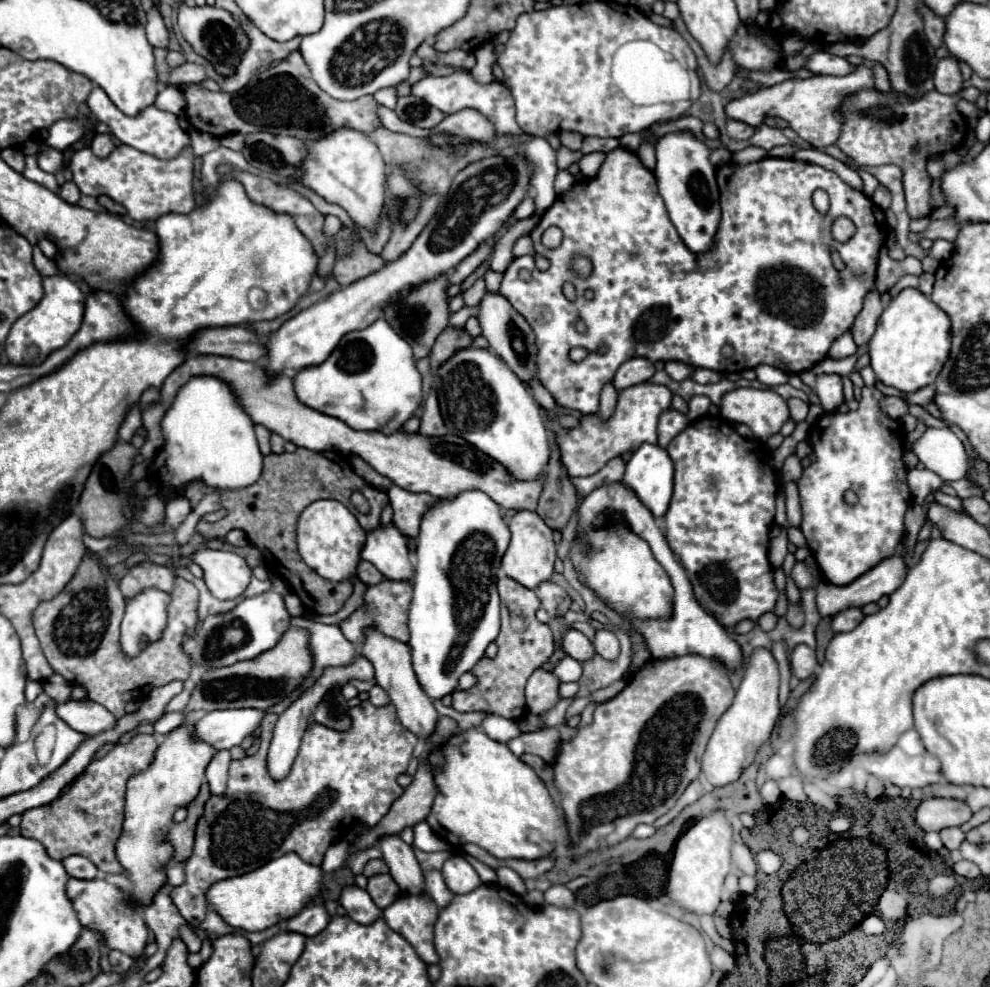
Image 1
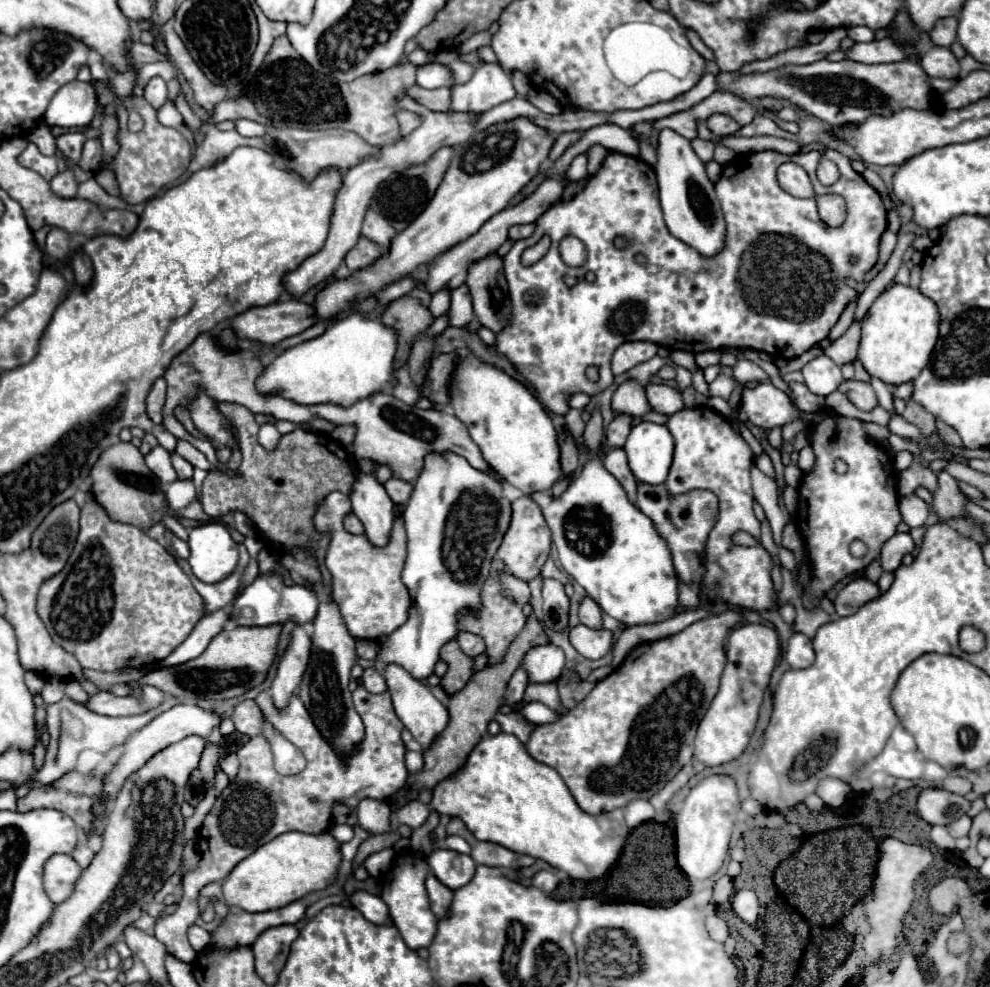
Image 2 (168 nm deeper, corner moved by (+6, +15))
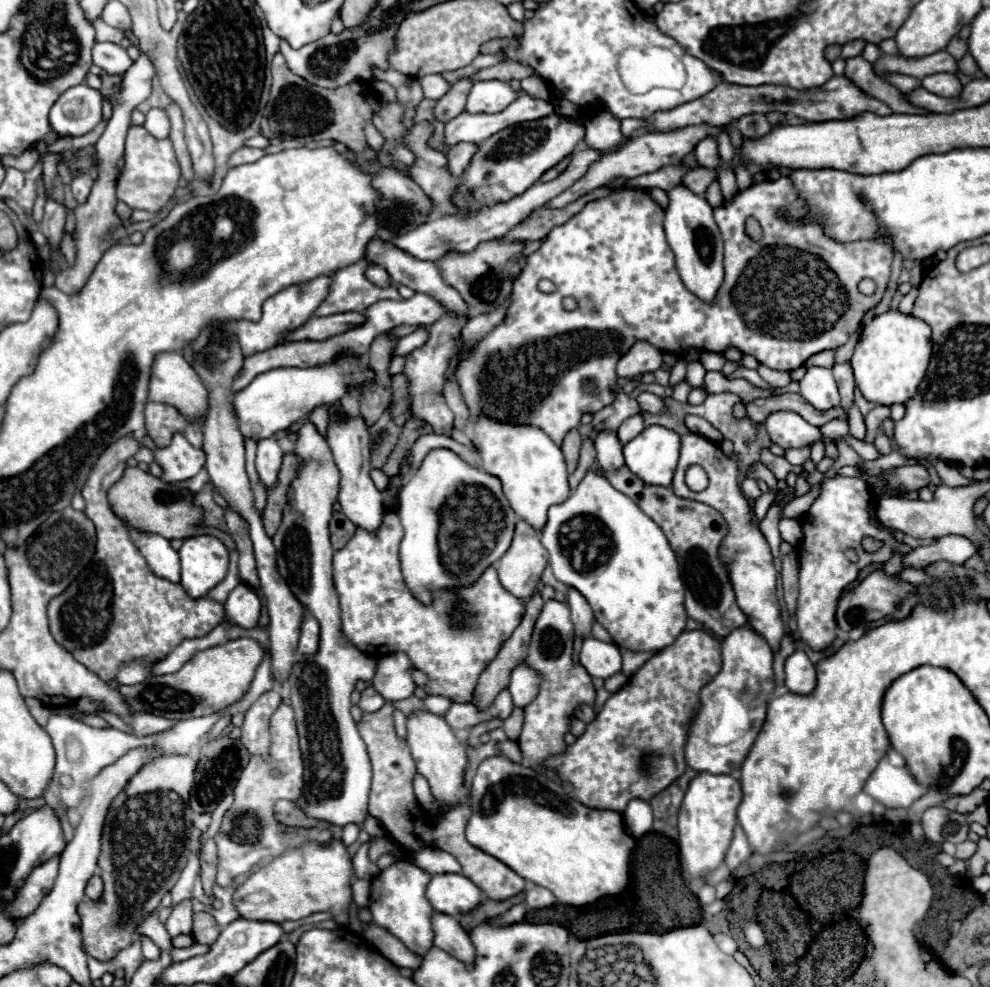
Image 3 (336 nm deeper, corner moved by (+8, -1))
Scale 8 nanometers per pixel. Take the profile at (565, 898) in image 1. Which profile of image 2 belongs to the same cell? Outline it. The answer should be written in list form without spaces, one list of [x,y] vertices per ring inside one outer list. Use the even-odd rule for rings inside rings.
[[[541,870],[541,872],[537,872],[533,876],[533,886],[541,888],[543,892],[553,892],[557,888],[557,884],[559,884],[557,876],[553,872],[549,872],[549,870]]]

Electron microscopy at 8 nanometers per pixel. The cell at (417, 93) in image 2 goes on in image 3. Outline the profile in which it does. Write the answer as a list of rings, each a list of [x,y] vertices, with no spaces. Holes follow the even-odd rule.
[[[461,78],[455,84],[451,84],[449,92],[441,100],[437,100],[437,106],[435,106],[437,120],[449,122],[459,112],[463,112],[465,110],[465,102],[467,102],[467,94],[469,94],[469,90],[471,90],[473,84],[475,82],[471,78]]]

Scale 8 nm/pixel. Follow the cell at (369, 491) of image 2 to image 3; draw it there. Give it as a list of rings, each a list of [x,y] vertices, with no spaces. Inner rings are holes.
[[[339,404],[329,406],[329,426],[327,426],[327,442],[333,452],[335,464],[341,474],[339,496],[341,512],[355,524],[369,532],[375,532],[383,518],[383,494],[375,488],[369,472],[371,472],[371,434],[361,416],[347,414]]]

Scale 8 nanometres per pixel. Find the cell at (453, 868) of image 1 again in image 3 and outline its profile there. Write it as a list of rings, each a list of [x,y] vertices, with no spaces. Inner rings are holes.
[[[435,874],[427,886],[427,898],[435,912],[461,916],[481,904],[481,890],[463,874]]]

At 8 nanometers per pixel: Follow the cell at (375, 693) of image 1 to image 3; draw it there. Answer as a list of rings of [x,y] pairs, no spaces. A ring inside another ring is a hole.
[[[365,688],[363,692],[361,692],[361,700],[359,700],[359,708],[363,710],[363,712],[377,712],[381,706],[385,704],[385,700],[383,700],[383,696],[375,690],[375,688]]]

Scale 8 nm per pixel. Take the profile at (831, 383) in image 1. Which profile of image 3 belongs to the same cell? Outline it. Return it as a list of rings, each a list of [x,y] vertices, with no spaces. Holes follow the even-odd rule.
[[[807,368],[805,376],[799,380],[801,396],[813,404],[817,410],[831,410],[839,406],[839,392],[829,368]]]

